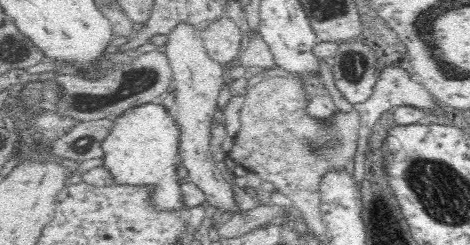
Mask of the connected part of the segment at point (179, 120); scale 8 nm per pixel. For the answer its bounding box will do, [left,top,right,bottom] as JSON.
[165,23,238,212]

